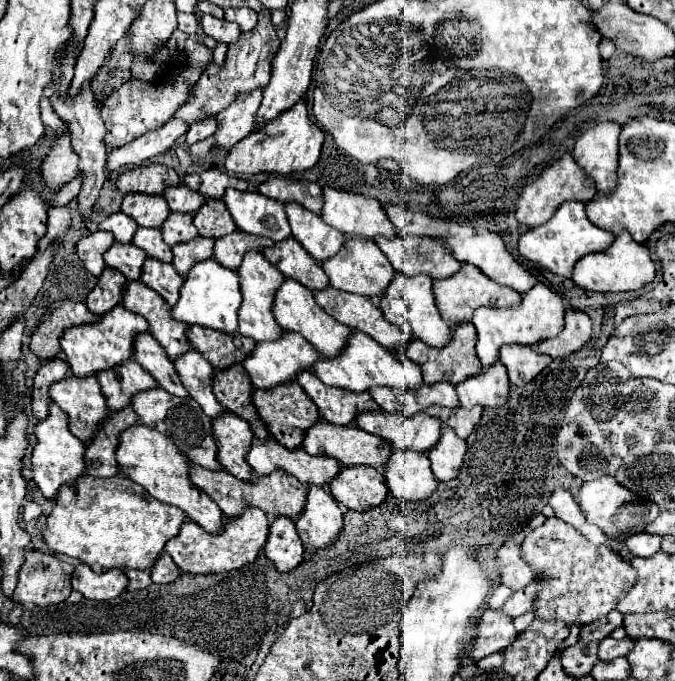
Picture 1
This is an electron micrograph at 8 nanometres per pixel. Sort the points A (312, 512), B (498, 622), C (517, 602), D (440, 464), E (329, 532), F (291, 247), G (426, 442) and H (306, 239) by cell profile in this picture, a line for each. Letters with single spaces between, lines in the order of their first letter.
A E
B
C
D
F
G
H

